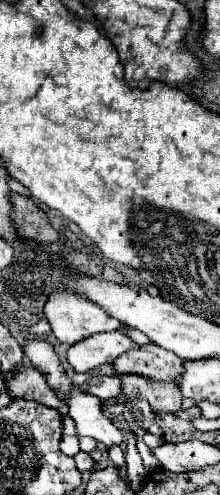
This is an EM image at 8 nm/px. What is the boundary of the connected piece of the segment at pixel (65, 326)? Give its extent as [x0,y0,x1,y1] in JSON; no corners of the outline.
[43,291,121,345]

